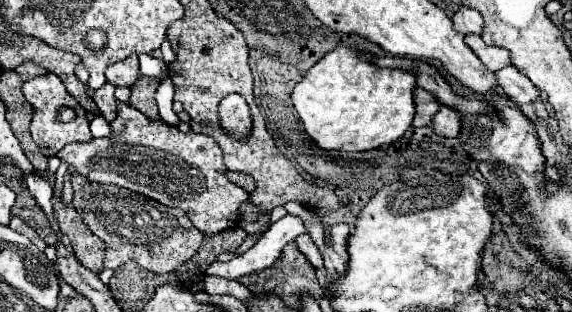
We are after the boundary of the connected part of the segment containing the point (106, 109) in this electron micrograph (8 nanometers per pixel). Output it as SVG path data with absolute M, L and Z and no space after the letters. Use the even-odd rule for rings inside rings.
M107 82L103 88L99 88L99 90L93 94L93 100L95 100L97 108L101 110L101 114L105 116L107 122L115 120L115 116L117 116L117 100L115 100L115 96L113 96L113 90L115 90L115 86Z

